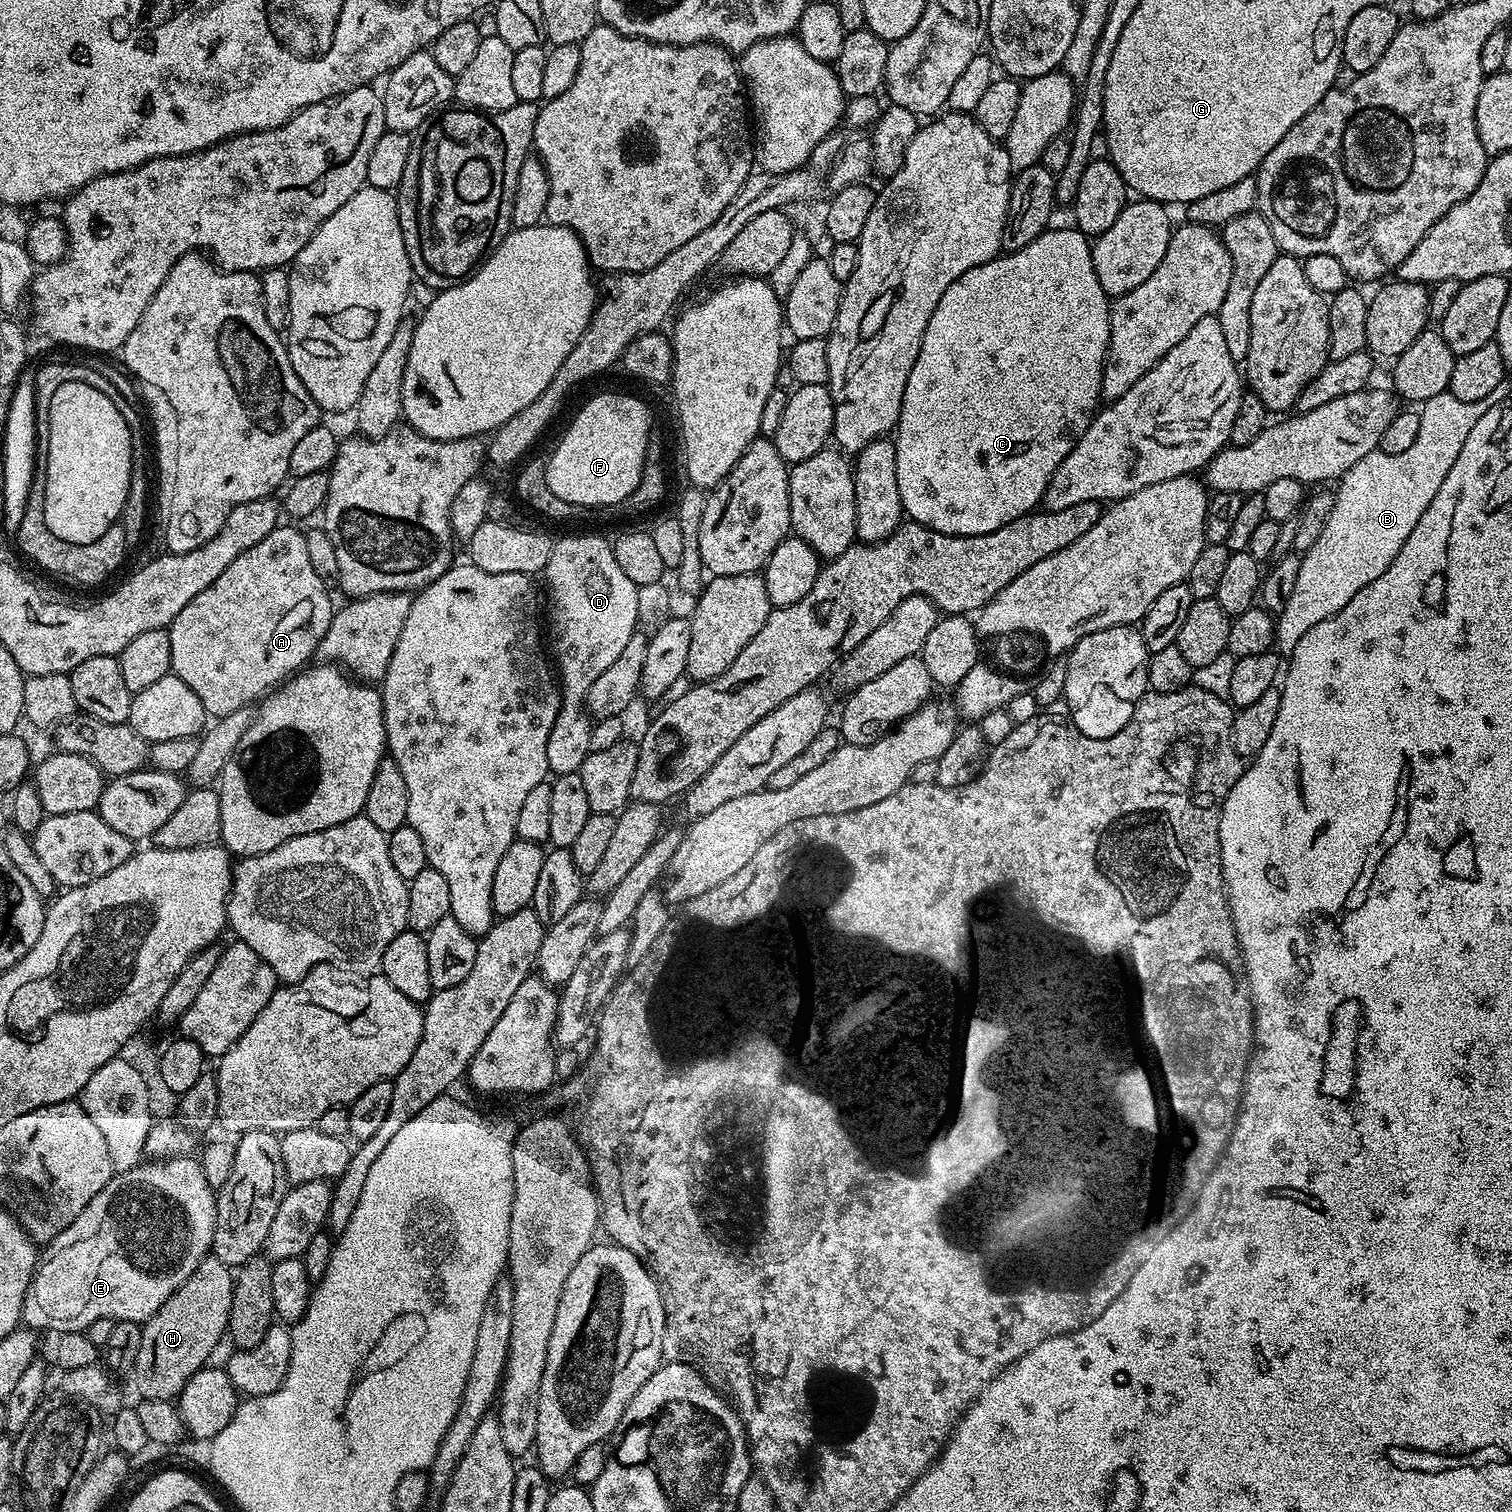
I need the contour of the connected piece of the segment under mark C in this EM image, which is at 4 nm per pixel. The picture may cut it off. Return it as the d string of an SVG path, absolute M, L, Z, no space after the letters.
M1072 226L1054 228L1045 230L1041 236L1034 238L1034 242L1030 242L1030 246L1022 246L1022 250L997 255L995 260L987 260L966 270L949 286L946 294L942 294L942 302L938 302L926 326L922 350L918 350L918 362L914 362L914 370L910 370L910 378L906 382L900 422L894 429L898 490L902 494L905 513L917 524L951 536L985 536L1020 516L1029 515L1043 501L1054 470L1058 470L1072 447L1080 441L1101 403L1104 356L1108 353L1110 338L1110 298L1098 282L1089 237Z

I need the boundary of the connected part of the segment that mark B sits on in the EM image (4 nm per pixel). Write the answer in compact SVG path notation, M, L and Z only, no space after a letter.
M1507 383L1494 386L1494 391L1486 398L1478 398L1478 402L1458 402L1449 391L1423 401L1418 438L1414 438L1414 446L1406 454L1391 456L1377 450L1344 473L1340 488L1335 489L1334 510L1322 534L1318 534L1318 542L1303 553L1298 582L1294 582L1294 594L1288 599L1289 649L1298 646L1298 638L1310 626L1342 610L1362 586L1374 582L1394 562L1398 550L1402 550L1402 542L1410 538L1410 530L1418 526L1418 518L1422 518L1426 506L1434 502L1438 486L1446 482L1450 466L1462 454L1462 442L1474 430L1474 422L1495 404L1509 399L1508 387Z

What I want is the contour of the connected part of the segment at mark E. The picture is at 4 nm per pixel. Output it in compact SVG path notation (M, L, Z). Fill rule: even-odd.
M174 1156L166 1160L141 1162L137 1168L113 1175L112 1180L106 1182L106 1186L102 1186L102 1190L98 1190L94 1198L90 1198L86 1210L82 1210L82 1214L78 1214L78 1218L74 1218L70 1226L66 1226L52 1239L52 1253L45 1260L43 1257L32 1277L32 1285L28 1288L28 1297L24 1300L23 1323L32 1330L53 1328L53 1333L59 1334L85 1331L90 1322L98 1322L98 1318L137 1322L149 1320L158 1310L158 1306L162 1306L162 1302L166 1302L166 1298L170 1298L170 1294L174 1294L174 1290L178 1290L178 1286L182 1286L182 1282L186 1282L186 1278L190 1278L190 1274L194 1274L196 1267L209 1255L216 1229L216 1198L217 1193L206 1182L206 1174L202 1174L199 1159L192 1156Z

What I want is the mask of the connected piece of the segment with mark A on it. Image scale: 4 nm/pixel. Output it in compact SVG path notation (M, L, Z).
M276 527L270 534L266 534L266 538L262 538L262 542L250 546L250 550L246 550L246 554L234 558L234 562L230 562L230 566L226 566L226 570L222 570L222 574L218 574L218 578L214 578L214 582L210 582L210 586L206 586L206 590L199 592L174 617L168 628L170 650L172 651L172 672L182 682L186 682L186 686L190 686L190 690L194 690L194 694L198 694L198 702L202 702L204 711L209 717L219 718L226 714L234 714L234 710L239 708L247 708L253 703L251 700L259 701L269 690L275 689L281 682L287 681L293 674L299 673L311 661L308 659L314 656L319 649L320 639L324 637L332 621L334 603L332 604L331 598L328 597L329 589L320 581L318 574L314 574L314 566L310 566L304 532L301 529L284 527Z

